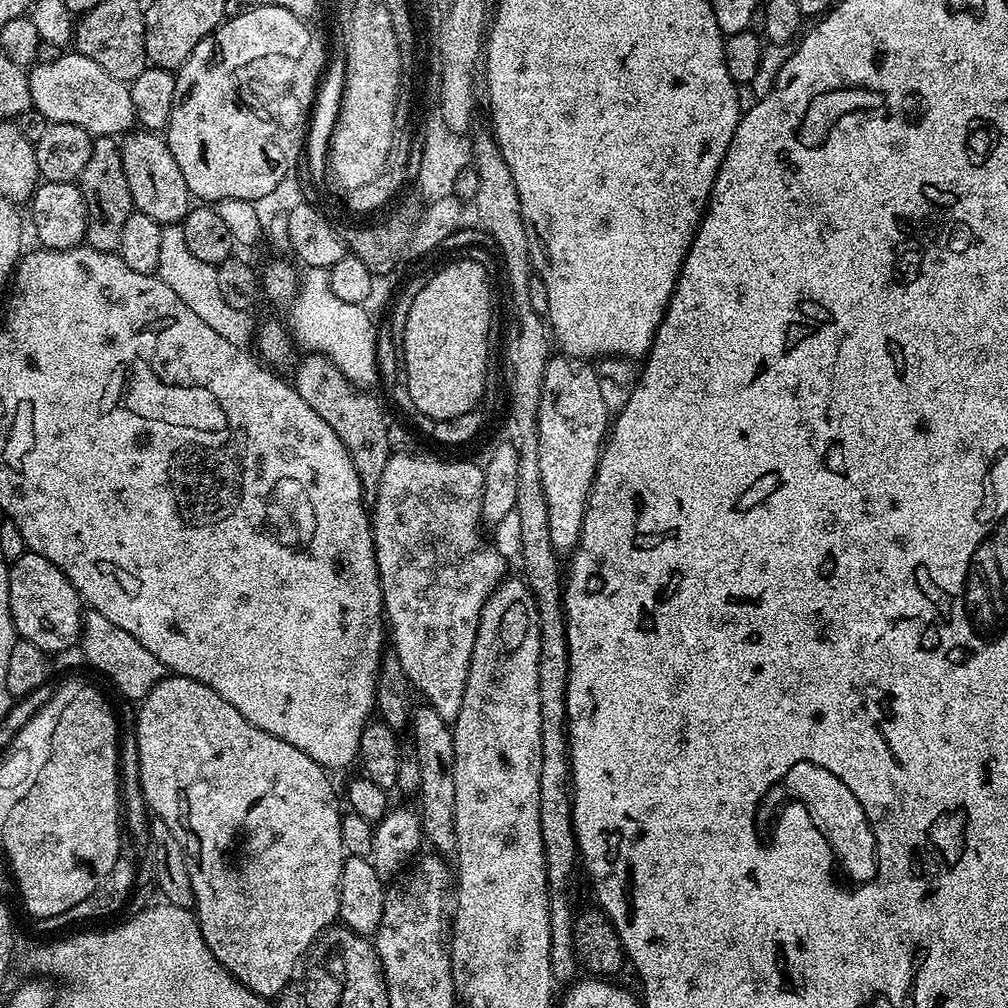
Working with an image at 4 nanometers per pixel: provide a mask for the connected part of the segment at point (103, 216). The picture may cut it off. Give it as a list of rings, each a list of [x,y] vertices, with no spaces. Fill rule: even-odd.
[[[98,136],[92,141],[90,162],[82,170],[78,187],[86,202],[88,225],[84,235],[87,247],[99,252],[119,253],[122,242],[122,229],[126,218],[134,211],[130,198],[130,186],[126,186],[126,170],[122,170],[122,154],[115,136]]]

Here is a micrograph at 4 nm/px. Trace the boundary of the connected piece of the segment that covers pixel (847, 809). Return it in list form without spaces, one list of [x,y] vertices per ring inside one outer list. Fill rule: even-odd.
[[[798,762],[798,766],[790,766],[782,781],[782,788],[789,792],[791,799],[797,804],[806,806],[814,826],[826,838],[832,847],[832,855],[839,867],[857,885],[868,884],[876,877],[876,843],[870,830],[870,822],[866,818],[866,810],[862,810],[862,802],[842,782],[842,778],[834,778],[830,770],[818,766],[814,762]]]

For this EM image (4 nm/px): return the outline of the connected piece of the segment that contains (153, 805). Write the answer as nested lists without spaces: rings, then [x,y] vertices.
[[[175,674],[165,675],[139,701],[140,713],[136,716],[136,756],[140,759],[140,780],[138,786],[144,795],[144,803],[148,805],[151,815],[170,826],[170,834],[178,842],[184,855],[186,870],[190,874],[190,886],[194,890],[194,915],[200,921],[202,938],[206,938],[206,946],[210,946],[210,954],[218,958],[220,965],[232,975],[239,984],[250,989],[256,996],[275,998],[293,979],[302,957],[316,943],[316,939],[337,923],[340,915],[340,879],[344,869],[346,853],[342,846],[342,826],[340,818],[342,809],[336,801],[336,792],[328,781],[329,773],[318,762],[307,756],[302,750],[290,746],[290,742],[282,742],[282,738],[274,738],[266,734],[266,730],[258,730],[230,702],[218,698],[210,686],[197,680]]]

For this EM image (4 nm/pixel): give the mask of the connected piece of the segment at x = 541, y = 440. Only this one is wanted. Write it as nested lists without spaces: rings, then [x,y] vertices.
[[[556,354],[549,359],[542,382],[541,408],[538,410],[538,468],[549,511],[550,542],[557,553],[571,553],[580,542],[588,495],[596,477],[596,467],[610,432],[610,413],[598,390],[595,367],[587,359]]]

